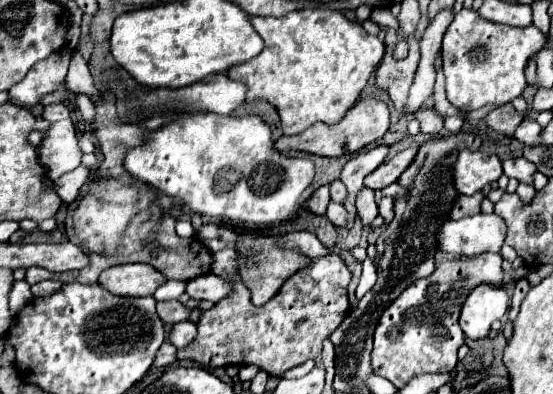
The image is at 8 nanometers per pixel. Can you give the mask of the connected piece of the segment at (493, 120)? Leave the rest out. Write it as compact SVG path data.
M506 103L504 107L498 107L498 109L494 109L492 113L488 113L486 119L484 119L484 123L486 123L490 129L498 131L498 133L512 135L514 129L518 127L518 123L520 123L522 119L524 119L524 115L518 113L518 111L512 107L512 103Z

